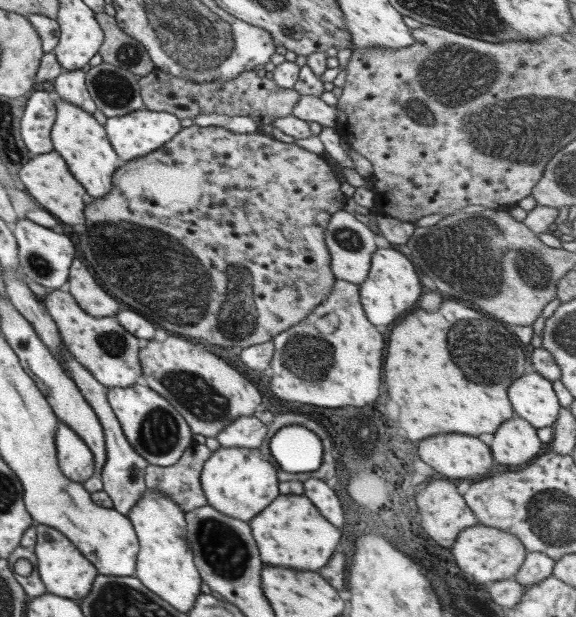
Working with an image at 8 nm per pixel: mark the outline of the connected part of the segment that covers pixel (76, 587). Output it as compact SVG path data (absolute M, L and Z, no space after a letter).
M35 524L36 542L32 550L37 558L35 572L45 586L46 592L73 601L84 598L90 592L94 577L98 574L95 566L56 529Z

